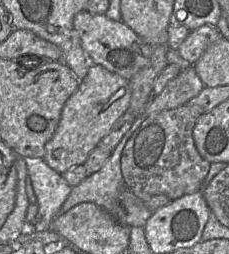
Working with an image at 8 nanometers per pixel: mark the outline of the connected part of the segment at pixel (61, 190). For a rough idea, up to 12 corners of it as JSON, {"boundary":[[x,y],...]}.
{"boundary":[[42,158],[26,159],[38,205],[33,229],[50,229],[72,187]]}

